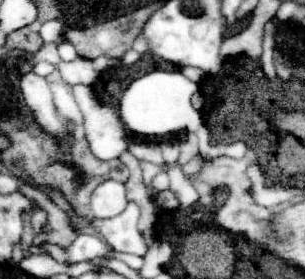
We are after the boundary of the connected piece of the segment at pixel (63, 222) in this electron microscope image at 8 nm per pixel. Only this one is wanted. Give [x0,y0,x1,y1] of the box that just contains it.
[22,187,78,247]

